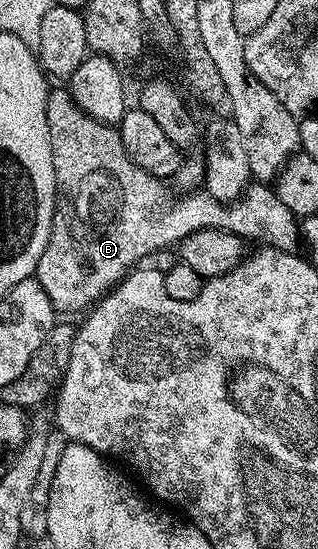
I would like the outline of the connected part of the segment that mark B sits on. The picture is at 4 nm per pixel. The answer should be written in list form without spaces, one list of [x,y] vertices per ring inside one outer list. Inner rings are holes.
[[[54,87],[47,98],[47,126],[51,134],[51,158],[55,166],[55,182],[57,183],[57,205],[53,211],[53,229],[51,230],[51,238],[47,242],[47,246],[43,250],[43,254],[37,263],[35,279],[43,286],[43,290],[47,290],[47,298],[51,298],[54,309],[58,313],[61,312],[81,312],[84,313],[90,309],[102,296],[106,295],[110,290],[117,287],[122,280],[125,279],[130,270],[136,269],[138,265],[144,261],[146,256],[150,256],[152,252],[157,252],[161,248],[172,249],[174,246],[180,245],[183,238],[187,238],[187,234],[193,234],[195,230],[207,230],[214,228],[215,230],[223,230],[230,232],[236,236],[240,236],[242,241],[258,240],[256,243],[261,246],[277,248],[280,252],[290,254],[296,253],[299,248],[299,220],[294,216],[291,210],[287,210],[287,206],[283,206],[283,202],[279,202],[276,191],[268,183],[250,182],[245,187],[245,191],[237,197],[226,203],[224,200],[216,200],[210,193],[204,190],[189,190],[184,194],[177,194],[172,200],[169,192],[164,188],[162,181],[158,177],[147,174],[147,170],[143,170],[132,158],[127,154],[127,150],[121,141],[120,131],[114,125],[104,124],[102,120],[91,118],[85,113],[80,106],[73,101],[73,96],[64,87]]]

